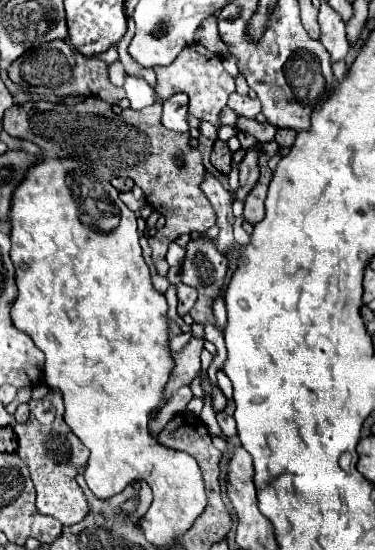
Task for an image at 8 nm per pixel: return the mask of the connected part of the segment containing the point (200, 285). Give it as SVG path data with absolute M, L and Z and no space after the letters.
M204 235L192 239L186 247L186 259L182 265L182 283L194 287L198 291L198 299L190 309L190 315L198 323L212 321L212 301L218 295L220 285L224 283L226 275L226 259L218 253L210 239Z

